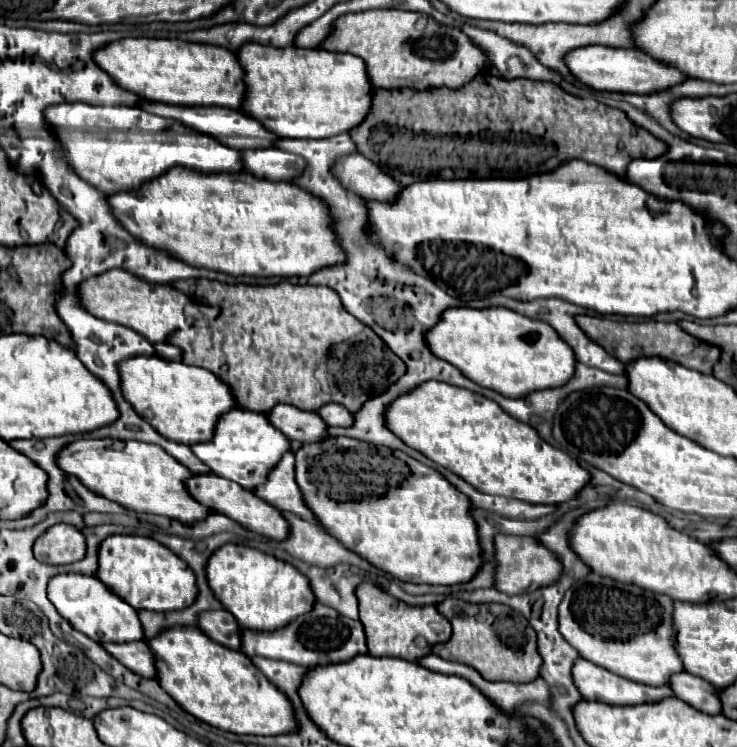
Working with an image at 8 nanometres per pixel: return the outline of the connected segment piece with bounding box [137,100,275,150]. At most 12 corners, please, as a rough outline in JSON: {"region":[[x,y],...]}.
{"region":[[141,100],[141,110],[219,138],[233,150],[275,136],[241,110]]}

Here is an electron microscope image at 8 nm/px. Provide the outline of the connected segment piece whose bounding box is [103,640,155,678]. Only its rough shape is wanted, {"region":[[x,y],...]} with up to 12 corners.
{"region":[[145,640],[103,644],[131,672],[155,678]]}

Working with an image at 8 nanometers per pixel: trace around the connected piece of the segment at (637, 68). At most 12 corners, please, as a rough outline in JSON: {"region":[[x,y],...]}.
{"region":[[585,46],[571,74],[603,92],[647,94],[685,80],[635,48]]}

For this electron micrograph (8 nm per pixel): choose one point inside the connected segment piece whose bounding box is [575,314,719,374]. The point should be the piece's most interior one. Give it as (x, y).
(623, 340)

